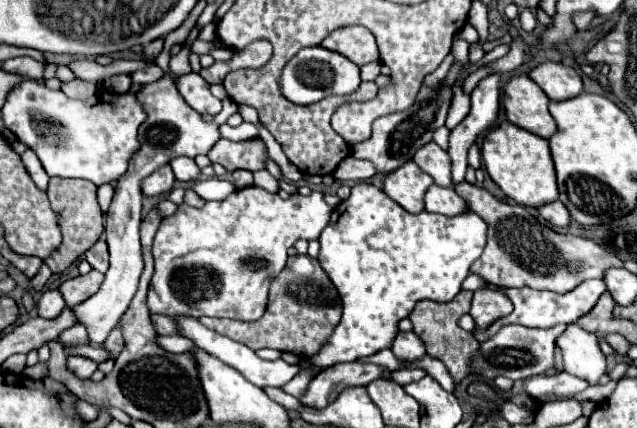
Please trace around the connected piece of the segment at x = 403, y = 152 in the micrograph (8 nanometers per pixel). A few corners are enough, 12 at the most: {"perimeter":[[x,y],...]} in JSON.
{"perimeter":[[421,87],[413,107],[379,117],[353,157],[379,173],[407,163],[443,127],[453,91]]}

